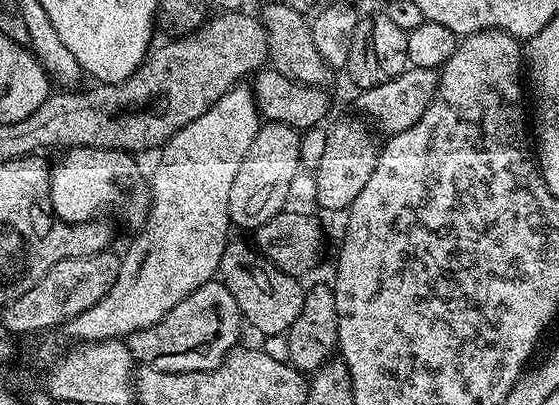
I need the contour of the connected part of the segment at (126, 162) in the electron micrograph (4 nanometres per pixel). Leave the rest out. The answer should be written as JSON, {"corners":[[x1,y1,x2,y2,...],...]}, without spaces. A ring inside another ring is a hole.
{"corners":[[74,145,58,157,61,158,57,165,55,161,49,174,49,203,53,206,53,215,57,220,65,221,68,225,78,225,84,221,108,218,110,213,114,222,122,221,132,231,140,230,144,226,149,217,151,185,146,174,145,177,141,174,141,169,137,166,138,158,134,154,118,149,92,149,86,145]]}

